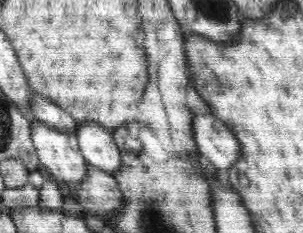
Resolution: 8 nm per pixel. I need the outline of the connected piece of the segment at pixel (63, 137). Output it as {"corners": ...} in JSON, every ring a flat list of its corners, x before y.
{"corners":[[34,121,31,124,31,140,39,157,41,170,56,179,63,189,70,184,79,184,87,174,88,163,81,154,74,134]]}

